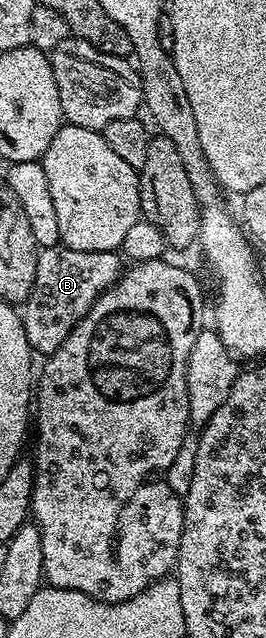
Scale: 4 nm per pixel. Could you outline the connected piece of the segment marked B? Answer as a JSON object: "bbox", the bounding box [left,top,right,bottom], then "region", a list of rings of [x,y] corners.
{"bbox":[21,243,119,357],"region":[[[62,243],[40,250],[33,291],[21,307],[22,326],[32,352],[48,357],[61,347],[98,297],[119,280],[119,261],[118,252],[73,251]]]}

